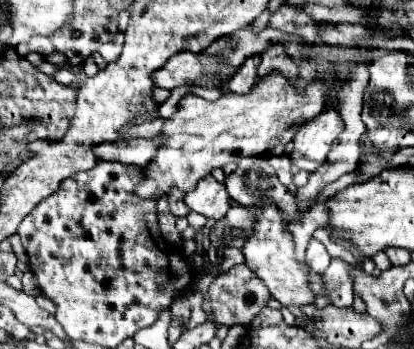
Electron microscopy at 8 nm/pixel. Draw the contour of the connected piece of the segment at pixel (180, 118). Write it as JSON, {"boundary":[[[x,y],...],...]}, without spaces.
{"boundary":[[[331,69],[325,77],[313,79],[305,91],[297,91],[297,85],[291,85],[281,73],[269,73],[245,95],[223,91],[217,101],[207,101],[193,93],[185,95],[179,101],[179,111],[165,123],[163,137],[167,137],[167,141],[143,169],[145,181],[137,185],[135,193],[143,199],[159,199],[169,193],[171,187],[179,187],[187,193],[193,191],[197,181],[209,175],[215,167],[225,167],[243,155],[269,153],[279,135],[317,117],[325,107],[333,107],[337,85],[341,83],[335,75],[337,71]]]}

